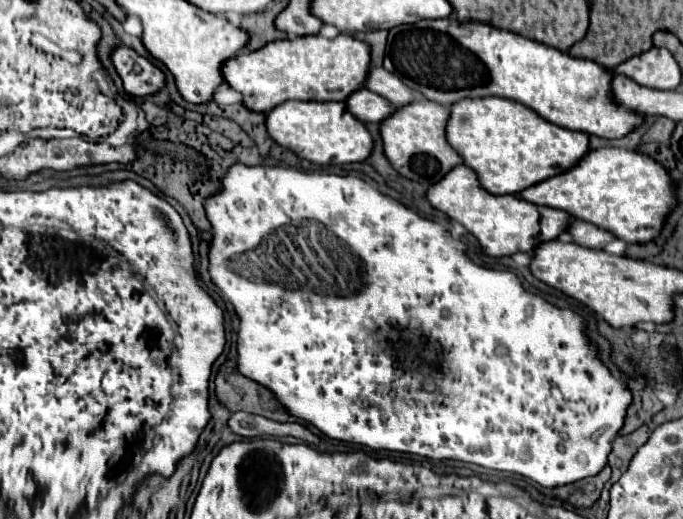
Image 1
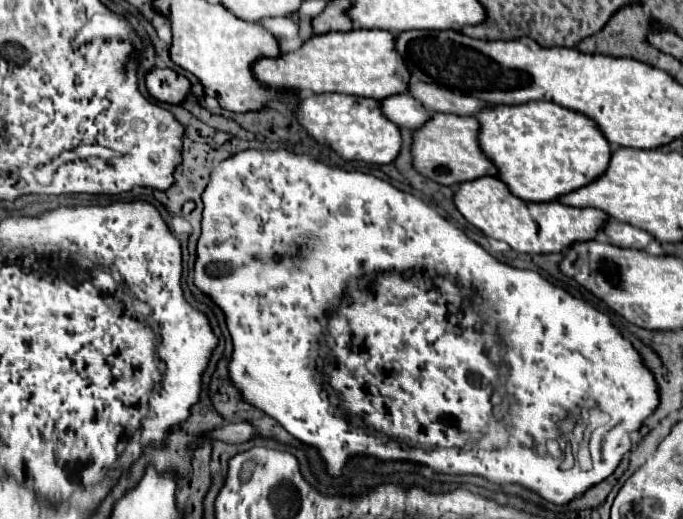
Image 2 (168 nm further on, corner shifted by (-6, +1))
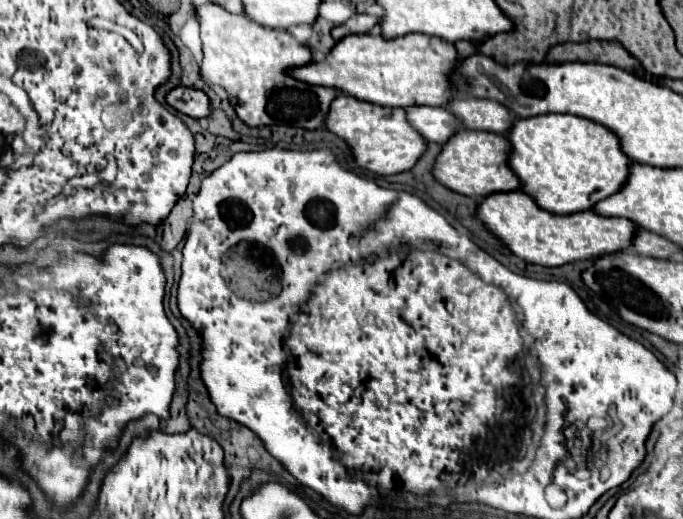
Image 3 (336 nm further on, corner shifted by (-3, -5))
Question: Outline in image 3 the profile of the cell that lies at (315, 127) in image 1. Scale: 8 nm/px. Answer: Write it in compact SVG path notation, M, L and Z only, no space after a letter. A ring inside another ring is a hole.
M346 94L332 102L326 128L350 144L358 166L382 176L412 170L428 148L426 140L410 126L404 108L384 108Z

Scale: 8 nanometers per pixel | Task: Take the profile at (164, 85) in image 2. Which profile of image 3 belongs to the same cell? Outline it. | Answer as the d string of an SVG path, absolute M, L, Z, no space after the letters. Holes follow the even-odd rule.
M178 86L174 88L168 96L166 96L168 104L172 108L176 108L178 112L186 114L186 116L192 116L192 118L208 118L212 114L212 108L210 108L210 100L208 96L202 92L202 90L194 90L194 88L184 88L184 86Z

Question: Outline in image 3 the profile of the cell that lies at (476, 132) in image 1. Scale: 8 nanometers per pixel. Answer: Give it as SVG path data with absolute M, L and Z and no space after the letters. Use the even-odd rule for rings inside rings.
M572 114L520 118L510 128L508 140L512 144L510 168L522 180L522 190L554 214L592 210L600 200L616 194L624 186L634 164L622 152L620 140L612 130Z

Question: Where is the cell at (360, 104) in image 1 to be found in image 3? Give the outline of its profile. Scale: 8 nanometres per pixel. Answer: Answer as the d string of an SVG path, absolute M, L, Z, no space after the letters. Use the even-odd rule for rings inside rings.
M418 106L406 110L408 120L412 120L412 126L430 142L446 144L446 140L450 140L462 128L462 122L446 108Z

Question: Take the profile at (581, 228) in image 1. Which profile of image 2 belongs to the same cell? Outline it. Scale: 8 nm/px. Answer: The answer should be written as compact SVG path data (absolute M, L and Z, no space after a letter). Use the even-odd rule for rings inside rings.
M607 220L603 224L601 232L609 238L611 244L621 246L621 248L639 248L639 250L643 250L653 240L649 232L639 230L635 226L629 226L629 224L621 224L617 220Z

